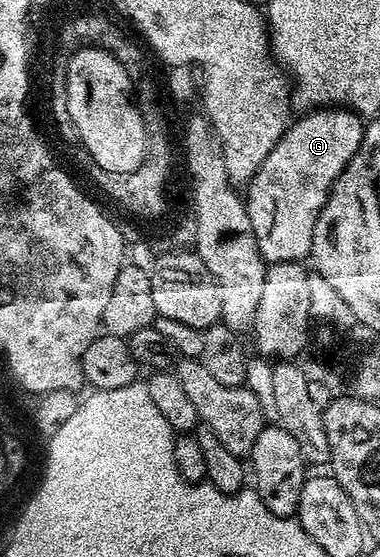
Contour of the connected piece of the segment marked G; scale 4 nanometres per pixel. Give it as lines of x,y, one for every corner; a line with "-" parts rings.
315,107
307,111
300,121
290,122
289,128
283,133
283,138
273,147
273,151
269,151
265,163
245,189
249,223
253,223
257,247
264,261
302,262
303,256
306,258
310,254
319,212
325,207
327,196
335,186
335,180
345,171
353,155
357,155
363,142
364,128
364,118
346,107

